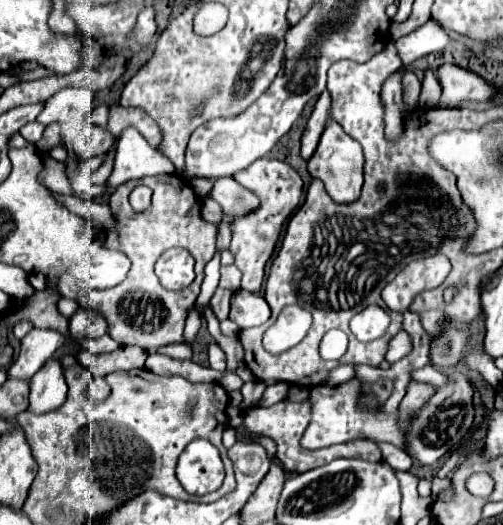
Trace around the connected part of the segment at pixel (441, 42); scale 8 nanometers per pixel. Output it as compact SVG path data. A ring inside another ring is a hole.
M425 23L417 31L401 37L401 47L397 47L397 53L403 61L403 65L409 67L413 61L417 61L425 55L443 51L449 41L451 41L451 37L437 23Z

